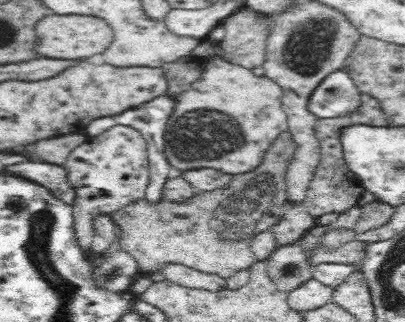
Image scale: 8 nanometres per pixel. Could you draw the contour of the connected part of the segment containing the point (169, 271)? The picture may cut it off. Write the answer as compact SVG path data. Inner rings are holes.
M164 263L156 271L166 280L182 286L204 290L220 290L227 286L227 279L224 277L198 272L180 263Z

